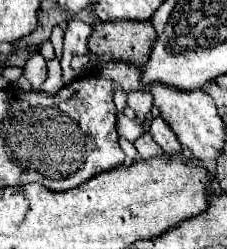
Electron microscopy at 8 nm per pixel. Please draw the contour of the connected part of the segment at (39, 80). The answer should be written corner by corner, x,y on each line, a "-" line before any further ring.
34,54
26,66
24,66
24,76
30,82
32,90
40,90
40,86
46,80
46,60
42,58
42,54

